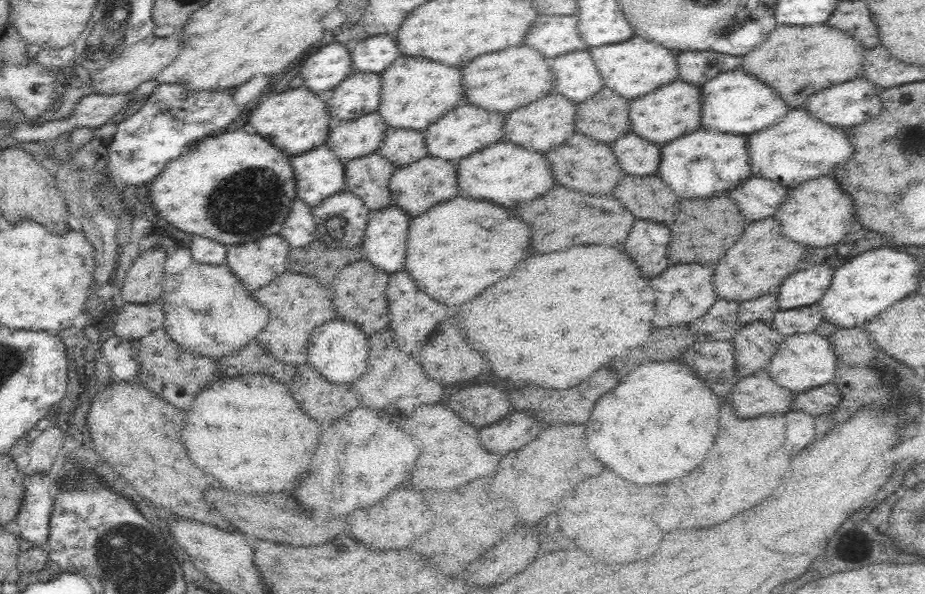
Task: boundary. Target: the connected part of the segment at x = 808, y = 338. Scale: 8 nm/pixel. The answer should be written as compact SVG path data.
M817 333L797 334L785 337L766 369L776 384L801 393L831 382L837 367L836 357L826 337Z

